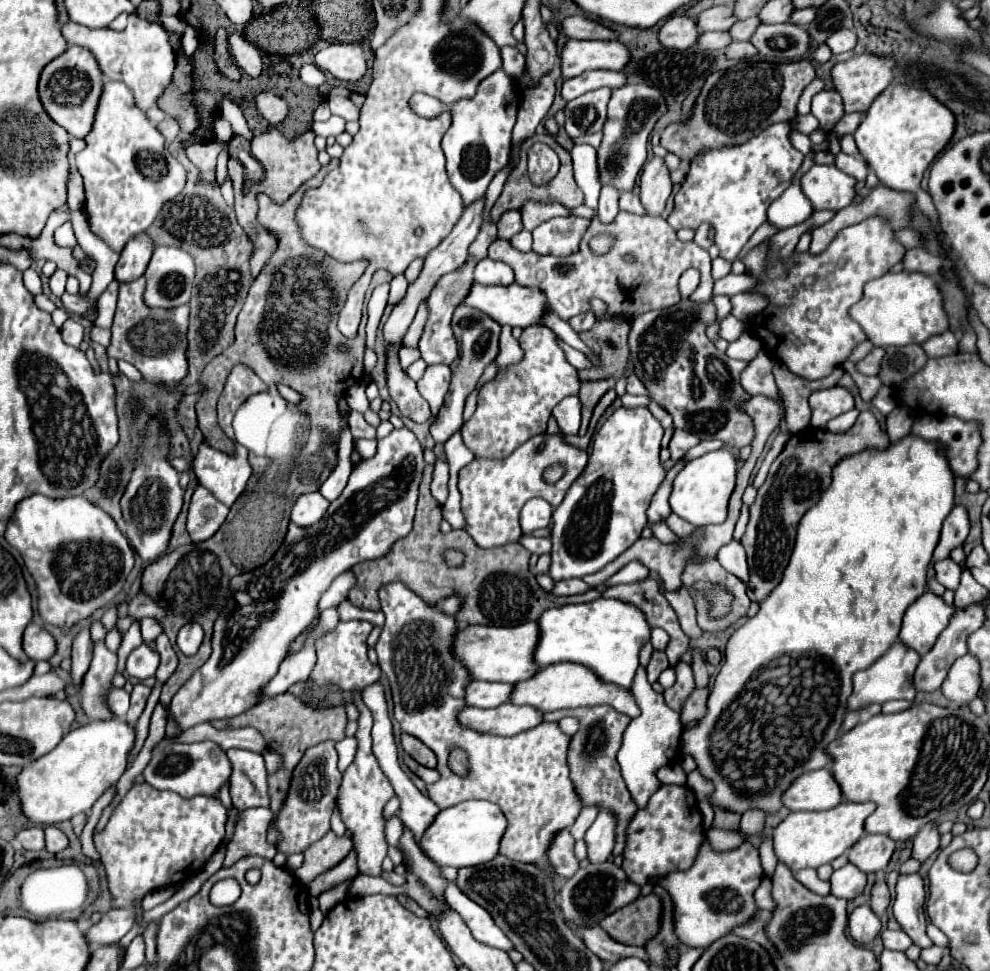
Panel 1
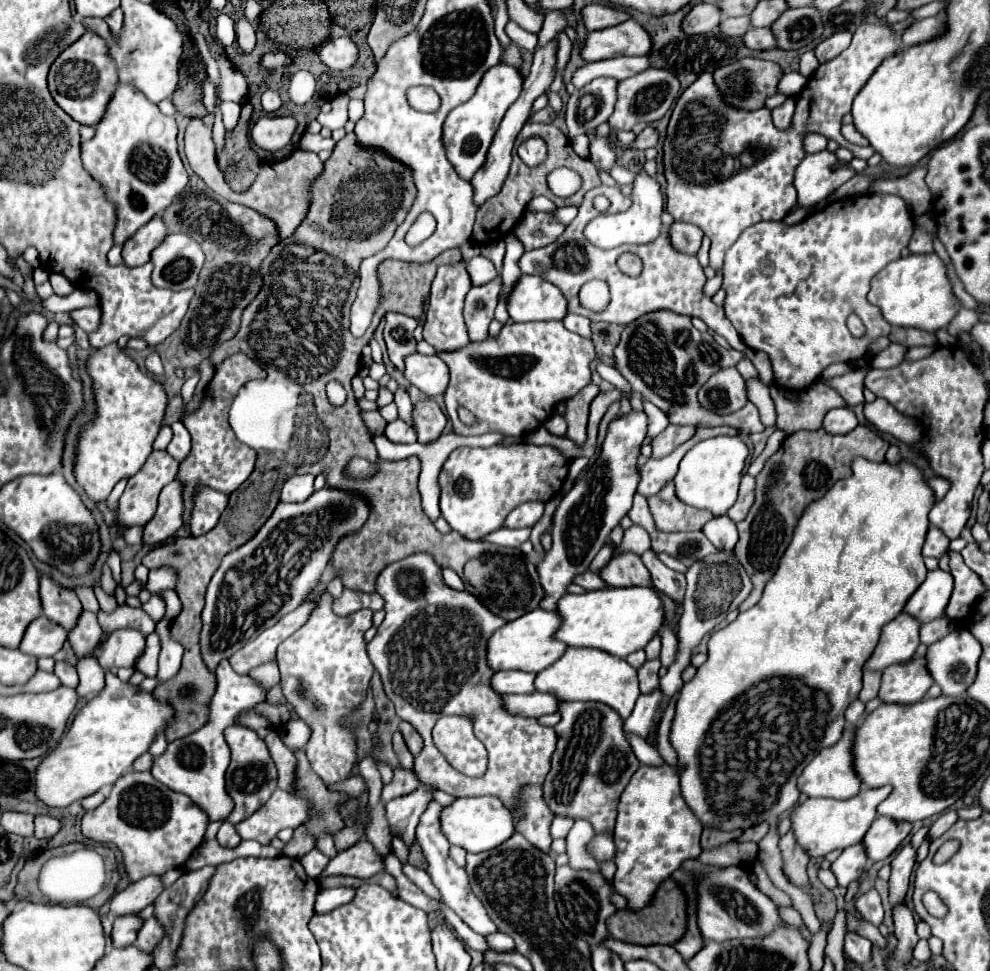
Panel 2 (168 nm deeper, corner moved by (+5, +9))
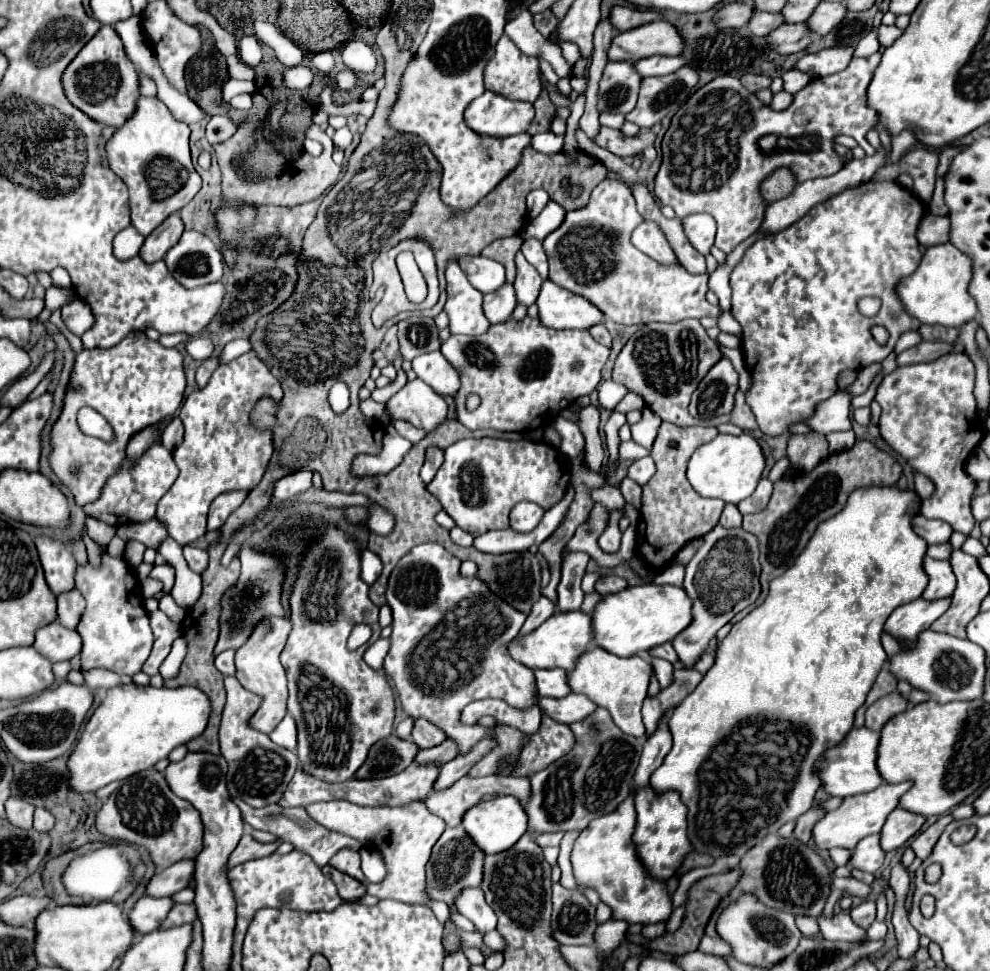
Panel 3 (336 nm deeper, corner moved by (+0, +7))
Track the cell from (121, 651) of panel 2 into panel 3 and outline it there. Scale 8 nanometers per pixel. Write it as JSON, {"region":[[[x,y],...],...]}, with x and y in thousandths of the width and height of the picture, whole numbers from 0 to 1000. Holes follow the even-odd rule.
{"region":[[[102,561],[102,582],[96,584],[90,578],[82,584],[78,582],[76,605],[88,619],[86,633],[82,633],[82,642],[76,648],[84,658],[84,668],[80,675],[82,689],[110,689],[120,695],[140,693],[155,668],[155,652],[136,588],[124,574],[112,574],[108,563]]]}

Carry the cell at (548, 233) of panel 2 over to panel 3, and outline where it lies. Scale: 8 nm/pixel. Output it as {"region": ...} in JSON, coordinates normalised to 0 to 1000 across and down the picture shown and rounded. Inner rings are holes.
{"region":[[[534,246],[534,248],[528,250],[526,258],[528,258],[528,263],[532,265],[532,269],[544,279],[544,283],[546,283],[548,287],[555,287],[555,283],[553,283],[553,279],[555,279],[555,275],[553,275],[553,263],[551,263],[551,258],[548,258],[546,248]]]}

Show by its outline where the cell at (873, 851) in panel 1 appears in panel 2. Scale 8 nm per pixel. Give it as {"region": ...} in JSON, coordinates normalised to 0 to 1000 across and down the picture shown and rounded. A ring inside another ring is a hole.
{"region":[[[885,841],[873,860],[873,874],[879,887],[891,887],[903,878],[903,874],[915,864],[921,850],[913,846],[901,846],[897,841]]]}

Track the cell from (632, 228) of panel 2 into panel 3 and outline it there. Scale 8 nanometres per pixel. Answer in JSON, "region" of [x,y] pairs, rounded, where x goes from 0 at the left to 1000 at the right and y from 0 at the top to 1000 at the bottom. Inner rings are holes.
{"region":[[[649,228],[639,238],[637,248],[639,248],[639,252],[643,256],[654,261],[656,265],[660,265],[668,273],[682,273],[684,271],[684,263],[676,254],[676,248],[672,246],[670,238],[662,230],[658,230],[658,228]]]}

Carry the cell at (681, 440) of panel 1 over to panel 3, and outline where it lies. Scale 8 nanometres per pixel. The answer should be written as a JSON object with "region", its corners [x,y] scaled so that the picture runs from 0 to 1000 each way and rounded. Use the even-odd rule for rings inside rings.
{"region":[[[672,434],[666,438],[666,446],[658,460],[658,471],[664,485],[649,502],[647,532],[643,539],[643,572],[647,572],[656,586],[670,586],[680,578],[686,565],[690,565],[696,557],[710,553],[726,539],[732,518],[728,518],[728,514],[712,514],[704,510],[692,491],[694,475],[700,464],[706,458],[718,454],[722,448],[722,440],[686,440]]]}

